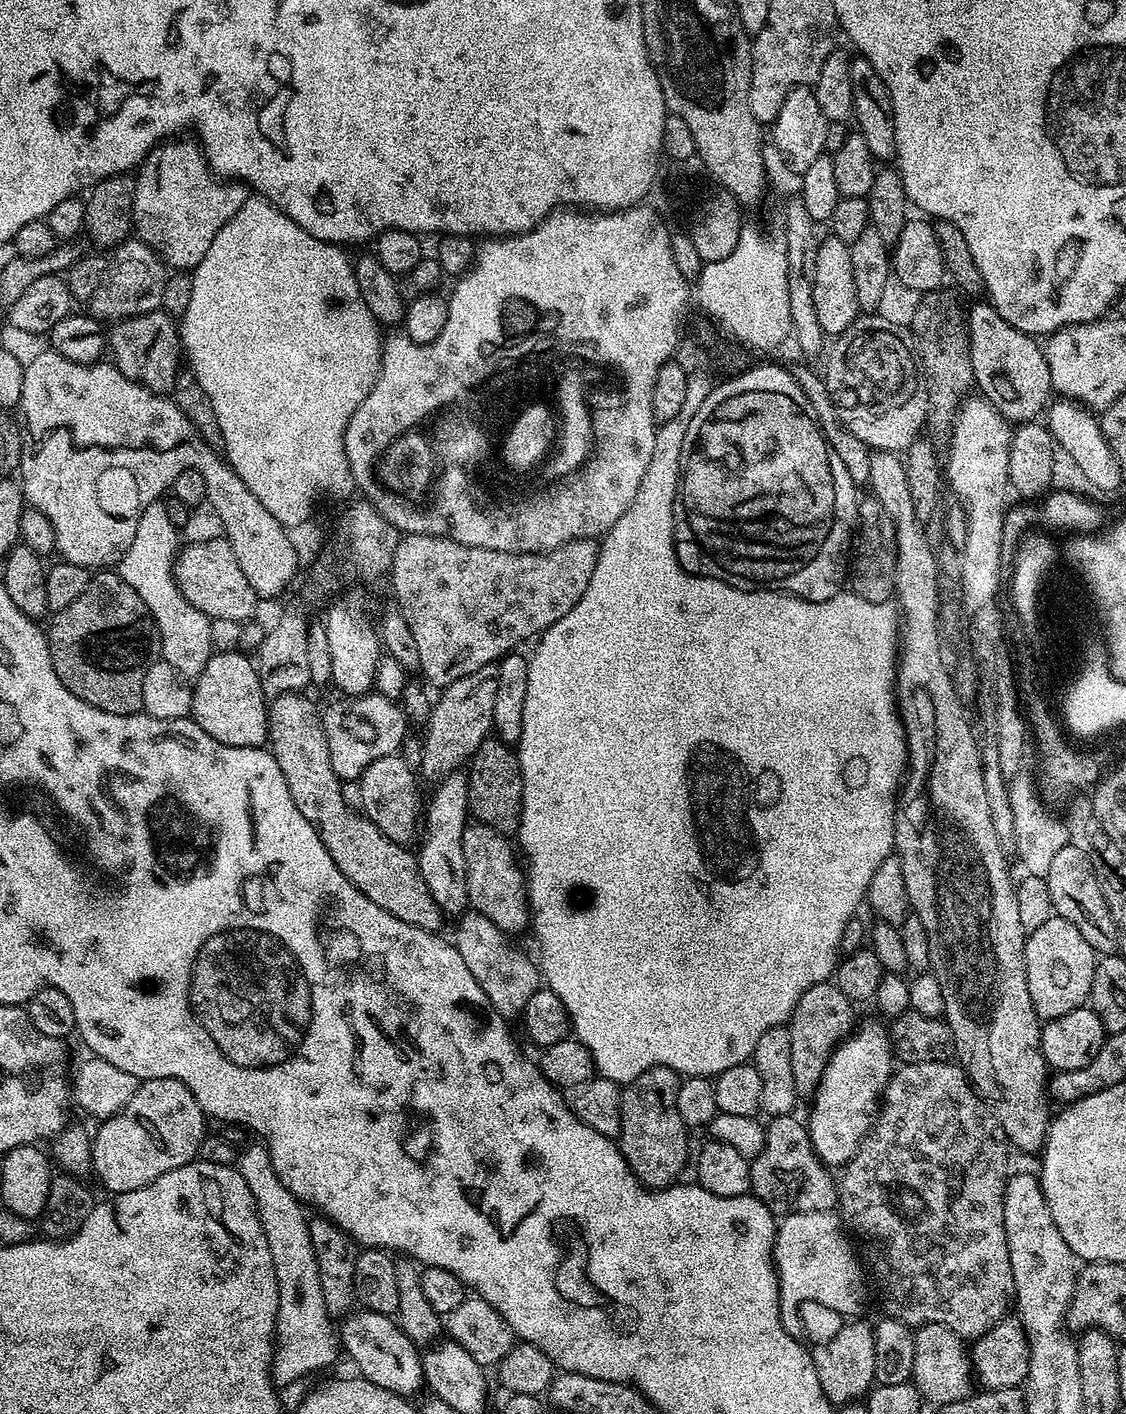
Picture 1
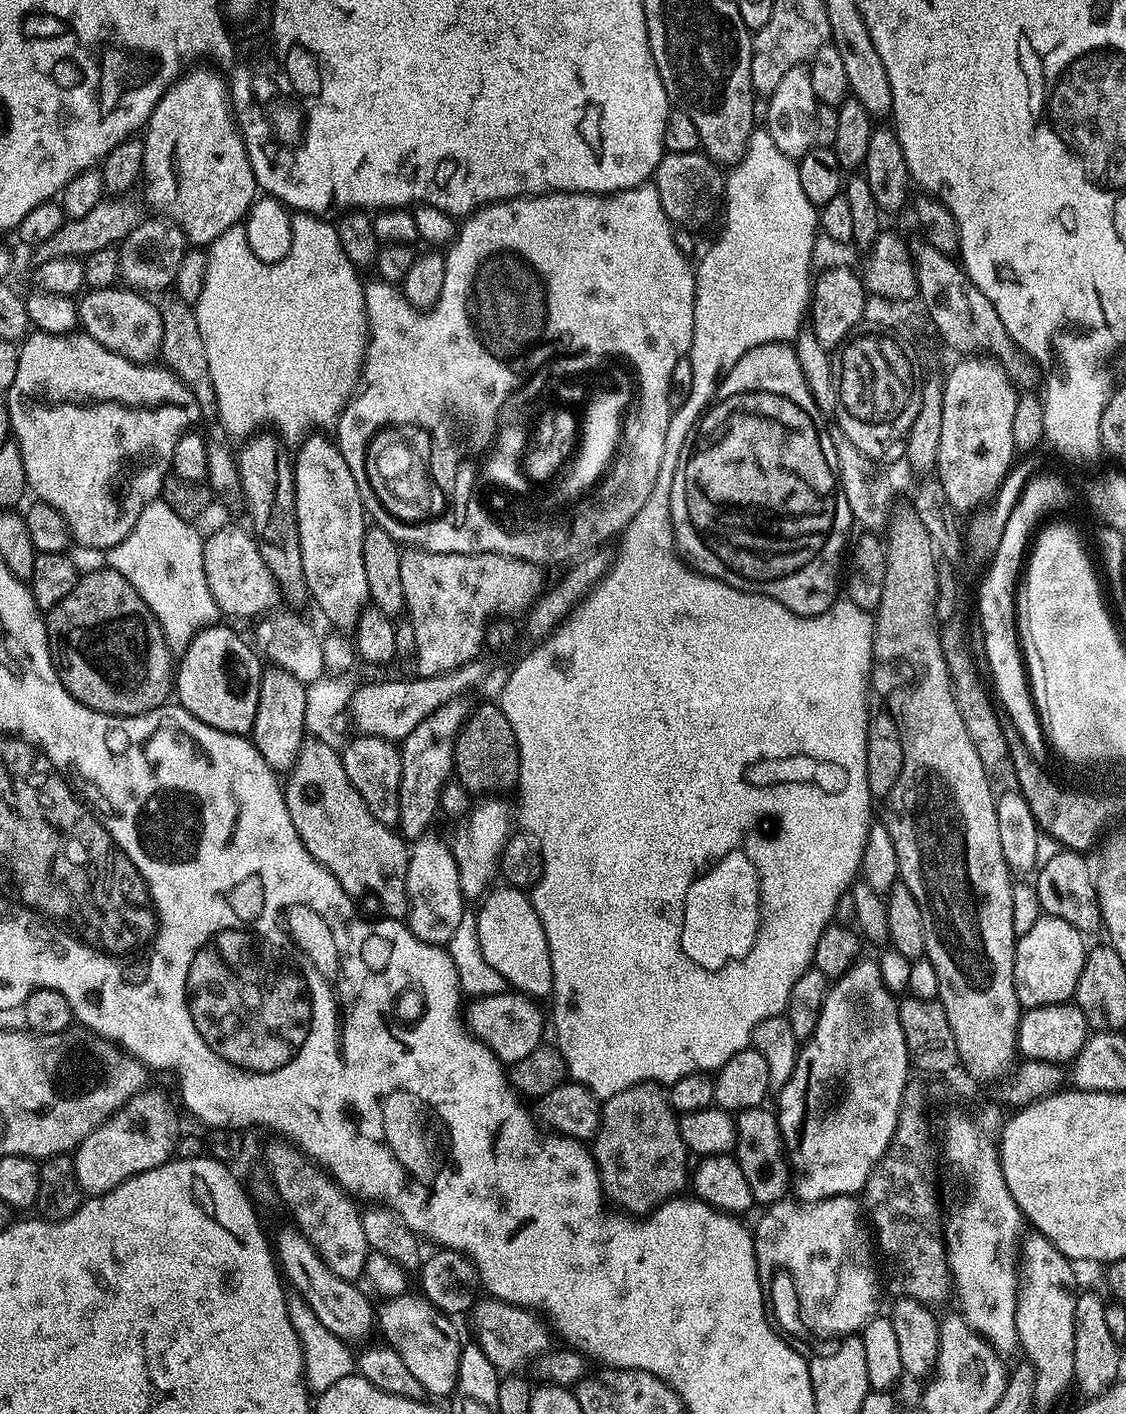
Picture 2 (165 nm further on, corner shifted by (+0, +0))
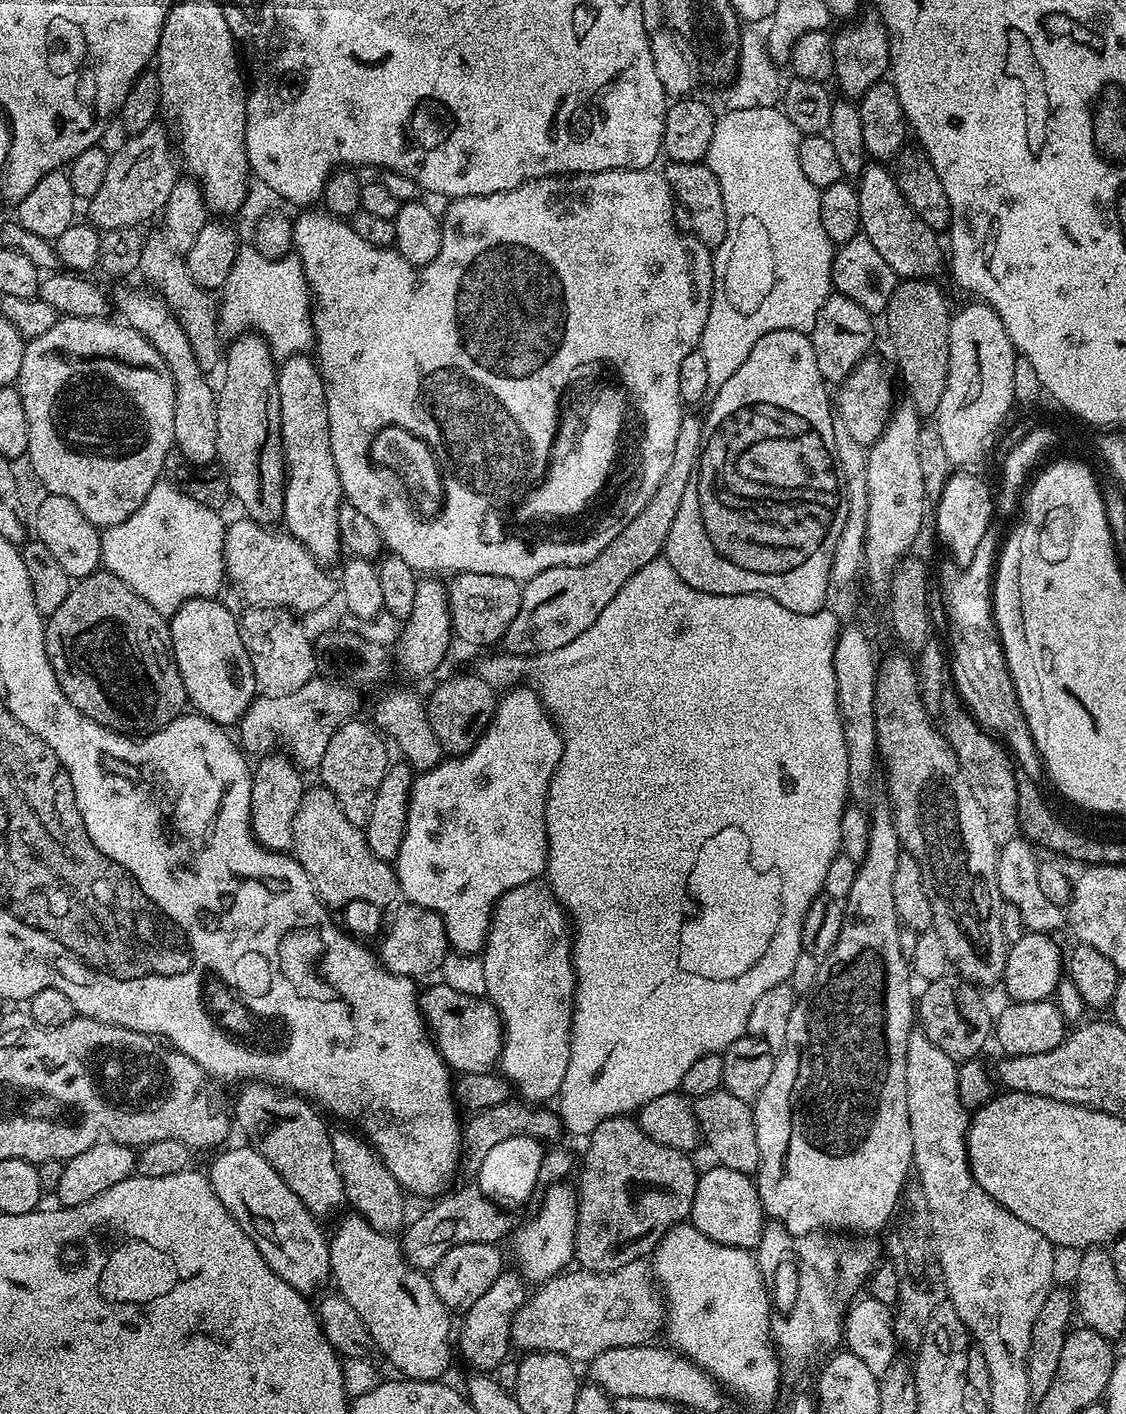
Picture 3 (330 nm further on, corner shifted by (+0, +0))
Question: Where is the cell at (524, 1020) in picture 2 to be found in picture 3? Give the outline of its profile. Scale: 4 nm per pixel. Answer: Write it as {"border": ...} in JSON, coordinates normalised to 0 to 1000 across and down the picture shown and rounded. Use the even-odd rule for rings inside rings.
{"border":[[[388,694],[377,702],[376,699],[372,706],[373,715],[377,717],[387,743],[402,759],[436,758],[441,755],[448,739],[448,722],[436,707],[405,702],[393,694]]]}

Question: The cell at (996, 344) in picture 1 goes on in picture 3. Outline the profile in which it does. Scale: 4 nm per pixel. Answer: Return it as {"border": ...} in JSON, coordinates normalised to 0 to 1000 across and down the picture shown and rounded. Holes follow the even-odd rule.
{"border":[[[772,115],[768,116],[766,123],[762,125],[762,143],[764,144],[764,161],[766,166],[773,171],[776,171],[776,177],[787,182],[787,188],[790,188],[796,192],[797,196],[805,198],[813,198],[814,197],[831,197],[835,192],[835,189],[839,189],[840,178],[835,176],[832,165],[829,164],[815,151],[805,143],[801,134],[798,134],[798,129],[791,121],[789,122],[784,115]]]}

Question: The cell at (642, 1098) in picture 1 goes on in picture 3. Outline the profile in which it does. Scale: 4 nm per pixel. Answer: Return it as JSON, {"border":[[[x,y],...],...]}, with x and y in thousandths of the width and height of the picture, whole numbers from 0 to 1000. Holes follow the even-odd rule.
{"border":[[[560,789],[538,791],[521,803],[520,809],[522,813],[519,815],[519,827],[515,829],[512,850],[510,891],[520,900],[544,900],[573,888],[572,877],[585,878],[597,868],[614,861],[620,826],[615,824],[615,818],[612,815],[574,805]]]}

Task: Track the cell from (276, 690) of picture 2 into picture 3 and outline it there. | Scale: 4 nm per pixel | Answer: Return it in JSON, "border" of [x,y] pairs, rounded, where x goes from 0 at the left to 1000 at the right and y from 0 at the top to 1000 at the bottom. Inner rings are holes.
{"border":[[[234,533],[230,535],[231,541],[226,541],[224,546],[224,558],[222,559],[222,573],[224,574],[224,588],[231,596],[246,602],[256,603],[259,598],[259,585],[261,576],[265,576],[265,570],[272,559],[272,554],[266,548],[265,542],[258,534],[245,535]]]}

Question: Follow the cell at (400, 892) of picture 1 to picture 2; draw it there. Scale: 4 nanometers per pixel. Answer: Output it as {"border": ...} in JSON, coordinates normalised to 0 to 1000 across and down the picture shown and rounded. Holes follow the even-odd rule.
{"border":[[[283,525],[271,525],[255,552],[252,557],[254,573],[258,573],[258,581],[261,581],[261,587],[265,587],[272,601],[275,601],[278,607],[287,614],[293,615],[297,621],[300,621],[300,624],[308,629],[310,634],[319,635],[322,631],[328,631],[329,633],[337,636],[342,649],[359,651],[362,646],[361,618],[363,598],[345,583],[336,581],[336,579],[332,579],[332,576],[325,573],[325,567],[321,567],[321,562],[318,562],[311,550],[307,550],[303,533],[293,527]]]}

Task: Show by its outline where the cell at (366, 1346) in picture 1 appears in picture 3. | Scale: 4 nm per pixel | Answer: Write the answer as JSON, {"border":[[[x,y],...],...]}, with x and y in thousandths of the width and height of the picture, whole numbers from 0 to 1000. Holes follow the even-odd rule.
{"border":[[[222,810],[216,811],[206,812],[203,815],[197,815],[189,822],[188,827],[184,827],[183,831],[188,835],[190,844],[194,844],[197,853],[201,853],[208,864],[211,864],[211,867],[215,867],[215,870],[224,876],[226,881],[229,881],[233,890],[236,890],[243,901],[247,901],[258,909],[261,909],[261,912],[271,915],[281,913],[283,914],[283,911],[288,907],[292,907],[295,901],[292,875],[290,871],[288,874],[287,870],[281,866],[283,866],[282,861],[276,860],[272,853],[268,853],[265,844],[261,844],[261,842],[258,842],[258,839],[250,836],[247,827],[243,827],[243,825],[240,825],[240,822],[236,822],[236,819],[233,819],[233,816],[229,816]]]}

